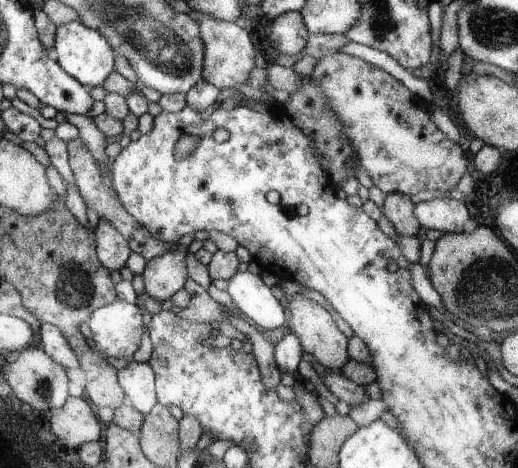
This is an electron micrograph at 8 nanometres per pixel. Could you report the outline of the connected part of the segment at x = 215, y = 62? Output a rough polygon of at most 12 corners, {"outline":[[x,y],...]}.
{"outline":[[201,16],[206,81],[242,85],[254,67],[244,28]]}

